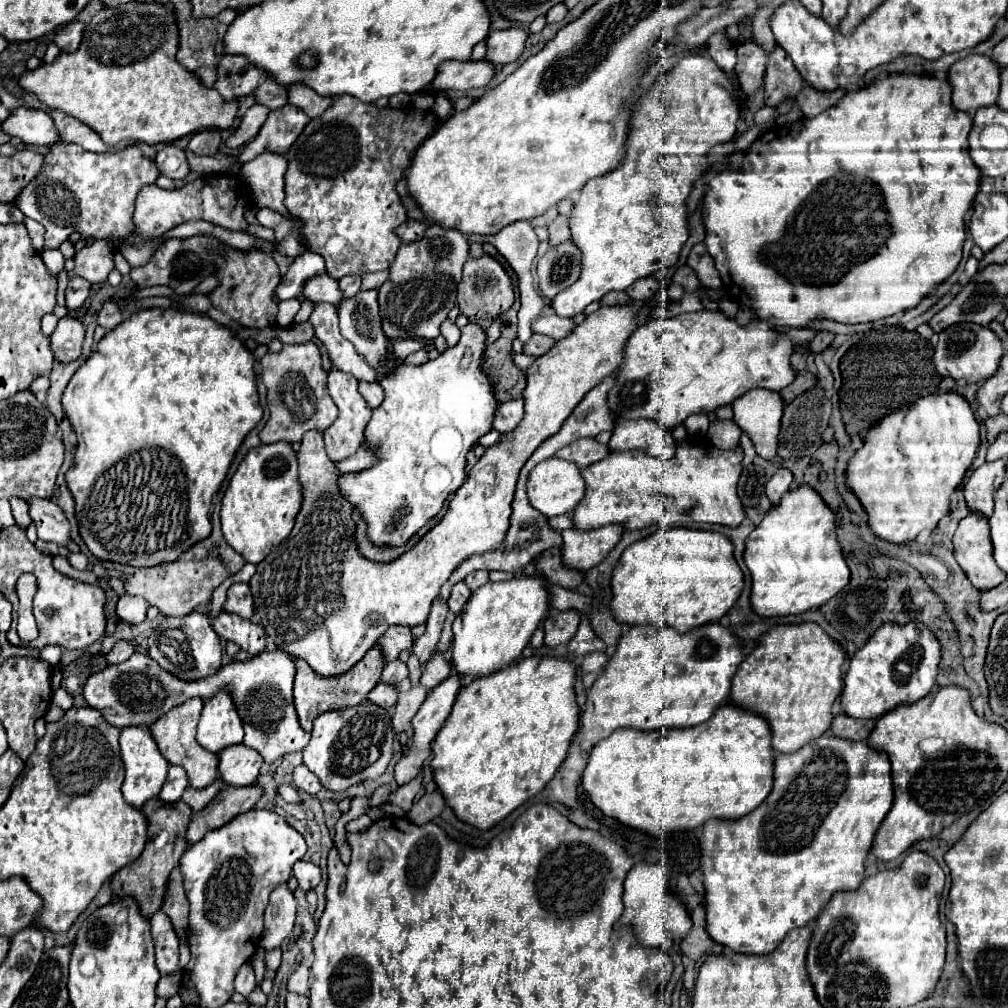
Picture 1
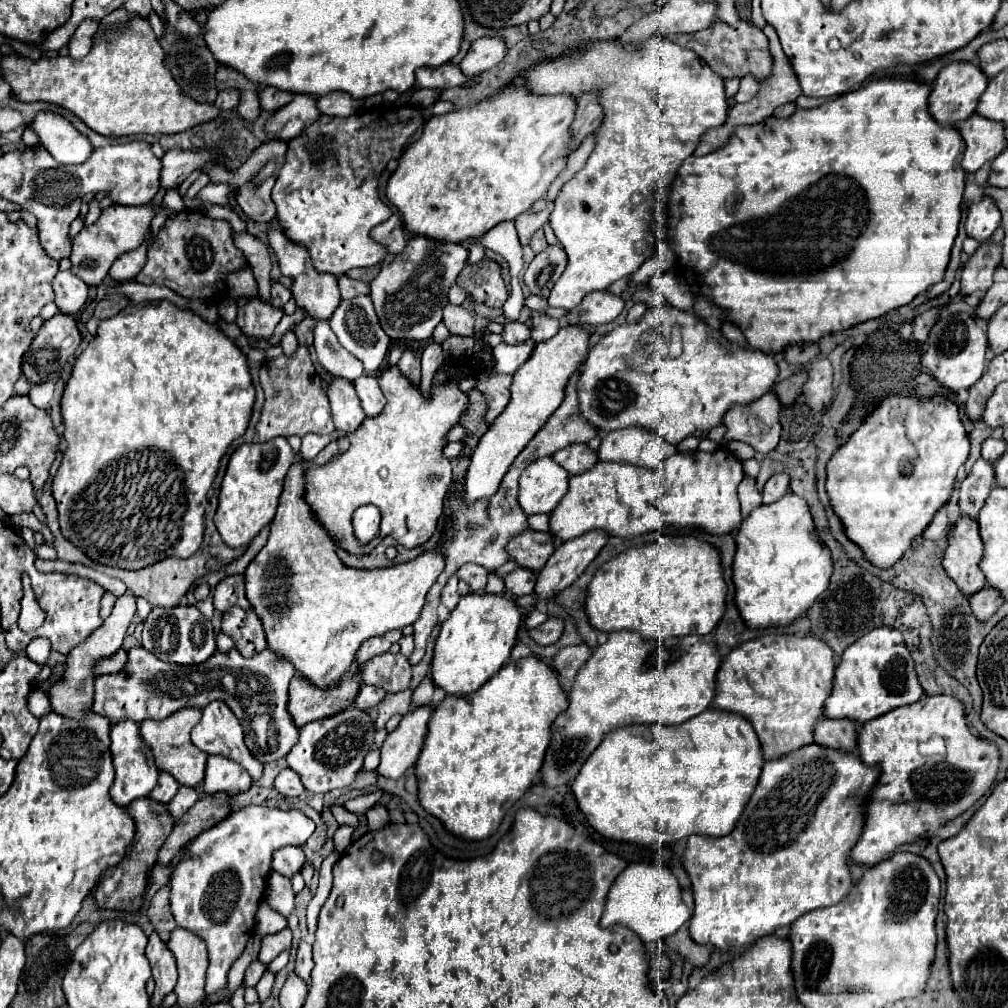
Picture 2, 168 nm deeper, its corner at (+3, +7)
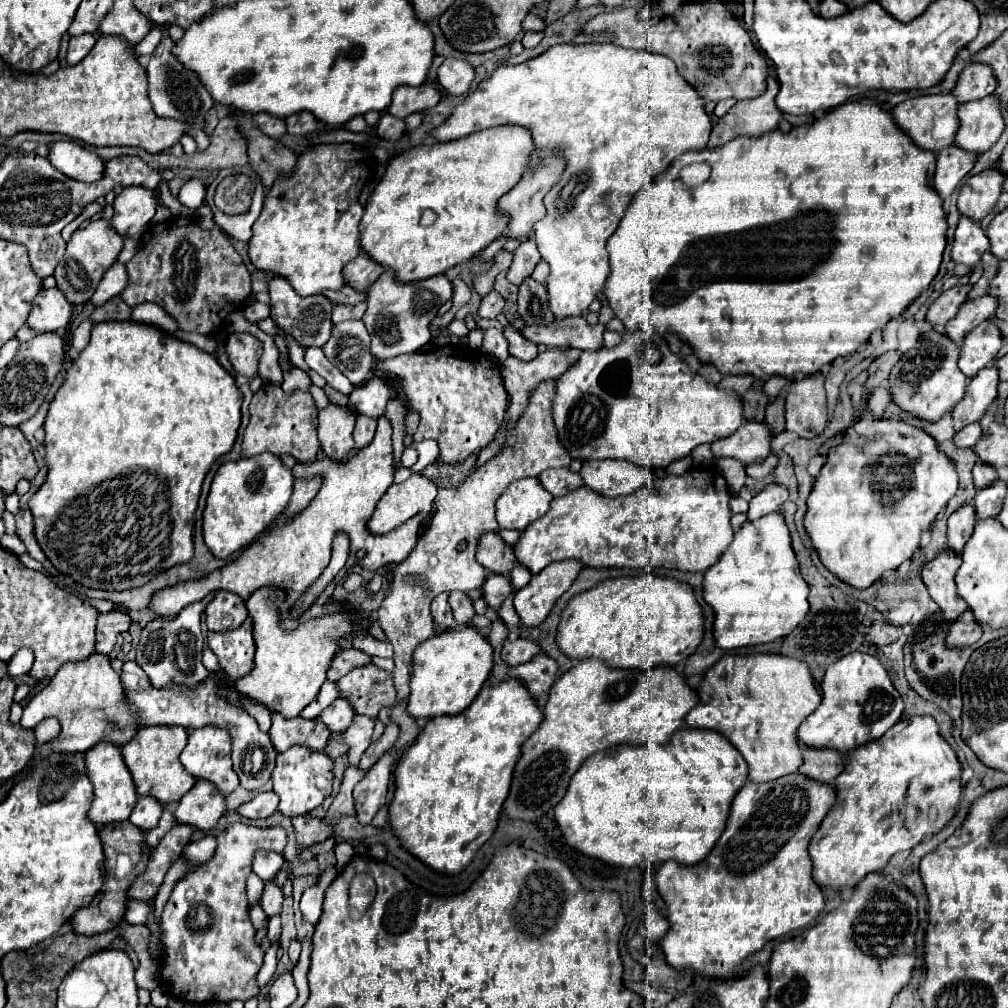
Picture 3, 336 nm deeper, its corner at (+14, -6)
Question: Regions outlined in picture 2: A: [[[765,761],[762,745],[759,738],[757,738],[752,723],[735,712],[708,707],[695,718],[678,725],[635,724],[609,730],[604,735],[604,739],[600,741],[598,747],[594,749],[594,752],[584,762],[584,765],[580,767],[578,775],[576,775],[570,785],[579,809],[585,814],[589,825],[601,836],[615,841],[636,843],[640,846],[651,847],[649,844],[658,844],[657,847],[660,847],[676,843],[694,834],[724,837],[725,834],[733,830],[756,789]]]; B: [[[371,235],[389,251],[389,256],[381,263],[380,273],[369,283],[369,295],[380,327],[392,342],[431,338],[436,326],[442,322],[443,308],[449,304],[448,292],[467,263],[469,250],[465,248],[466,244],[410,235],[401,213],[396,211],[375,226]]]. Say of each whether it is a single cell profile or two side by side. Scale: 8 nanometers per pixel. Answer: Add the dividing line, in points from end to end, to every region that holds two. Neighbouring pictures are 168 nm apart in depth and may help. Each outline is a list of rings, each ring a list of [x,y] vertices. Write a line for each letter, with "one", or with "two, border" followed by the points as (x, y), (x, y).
A: one
B: two, border (411, 235), (399, 252), (389, 255)

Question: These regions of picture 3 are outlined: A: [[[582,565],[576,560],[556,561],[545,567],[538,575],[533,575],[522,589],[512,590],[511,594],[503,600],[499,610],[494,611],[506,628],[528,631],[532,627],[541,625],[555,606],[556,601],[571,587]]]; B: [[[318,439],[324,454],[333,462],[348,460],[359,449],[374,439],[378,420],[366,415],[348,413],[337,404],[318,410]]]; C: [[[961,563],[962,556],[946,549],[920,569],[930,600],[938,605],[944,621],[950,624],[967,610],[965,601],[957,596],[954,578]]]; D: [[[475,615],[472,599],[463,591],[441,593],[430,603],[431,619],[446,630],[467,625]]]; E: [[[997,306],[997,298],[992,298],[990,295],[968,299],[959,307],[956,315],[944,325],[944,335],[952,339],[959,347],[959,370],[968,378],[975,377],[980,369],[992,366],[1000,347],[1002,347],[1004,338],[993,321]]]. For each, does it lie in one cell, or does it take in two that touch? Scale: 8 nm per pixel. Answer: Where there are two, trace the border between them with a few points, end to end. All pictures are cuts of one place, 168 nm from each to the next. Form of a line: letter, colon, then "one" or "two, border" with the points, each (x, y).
A: two, border (516, 590), (513, 595), (513, 606), (520, 626)
B: two, border (356, 416), (352, 435), (356, 449)
C: one
D: two, border (448, 593), (447, 601), (451, 609), (453, 622), (456, 625)
E: two, border (992, 319), (982, 320), (957, 345)

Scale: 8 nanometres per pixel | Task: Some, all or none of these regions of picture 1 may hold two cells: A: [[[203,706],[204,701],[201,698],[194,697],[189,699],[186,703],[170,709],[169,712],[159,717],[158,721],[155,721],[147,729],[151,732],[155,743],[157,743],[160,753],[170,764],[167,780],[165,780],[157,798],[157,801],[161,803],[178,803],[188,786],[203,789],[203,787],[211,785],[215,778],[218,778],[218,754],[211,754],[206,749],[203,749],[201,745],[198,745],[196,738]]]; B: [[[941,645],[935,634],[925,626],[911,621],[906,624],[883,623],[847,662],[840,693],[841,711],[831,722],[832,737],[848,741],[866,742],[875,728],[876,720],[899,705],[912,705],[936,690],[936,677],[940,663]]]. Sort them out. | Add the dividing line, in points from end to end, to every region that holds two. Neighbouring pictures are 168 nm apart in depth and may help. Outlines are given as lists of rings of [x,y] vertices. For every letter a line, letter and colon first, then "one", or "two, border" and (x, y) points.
A: two, border (170, 766), (179, 765), (185, 771), (188, 785)
B: two, border (842, 712), (848, 716), (875, 720)

